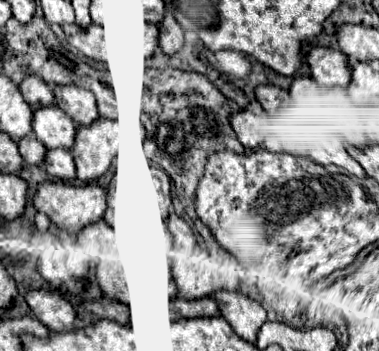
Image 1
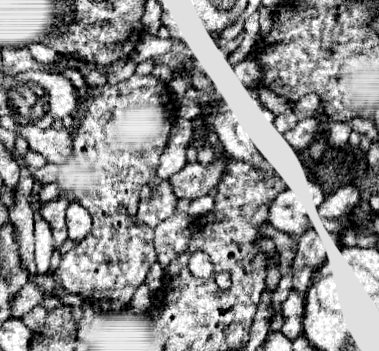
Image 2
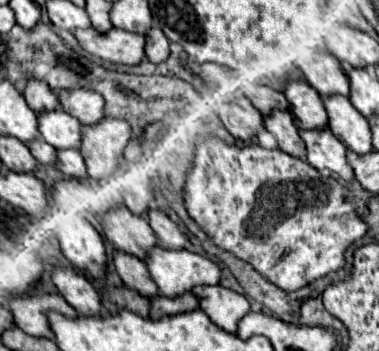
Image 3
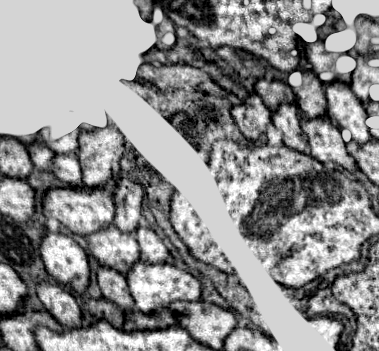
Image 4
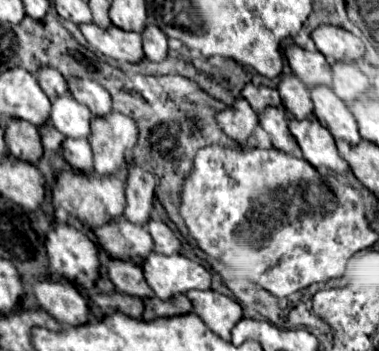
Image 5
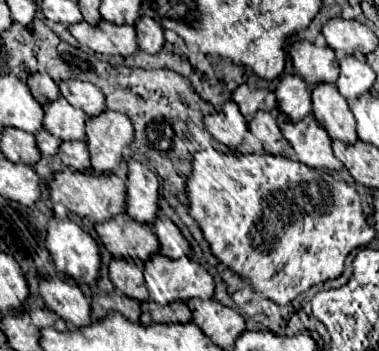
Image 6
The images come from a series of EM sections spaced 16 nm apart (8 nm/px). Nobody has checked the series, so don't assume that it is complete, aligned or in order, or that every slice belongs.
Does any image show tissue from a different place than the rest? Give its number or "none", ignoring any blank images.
2

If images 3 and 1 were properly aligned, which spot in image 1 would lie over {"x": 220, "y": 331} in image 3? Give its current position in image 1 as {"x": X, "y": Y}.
{"x": 240, "y": 340}

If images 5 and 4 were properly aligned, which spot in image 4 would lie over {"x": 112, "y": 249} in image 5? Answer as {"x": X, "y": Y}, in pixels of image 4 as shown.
{"x": 99, "y": 255}

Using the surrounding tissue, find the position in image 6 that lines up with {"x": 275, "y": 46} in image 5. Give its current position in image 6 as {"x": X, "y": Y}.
{"x": 280, "y": 44}

